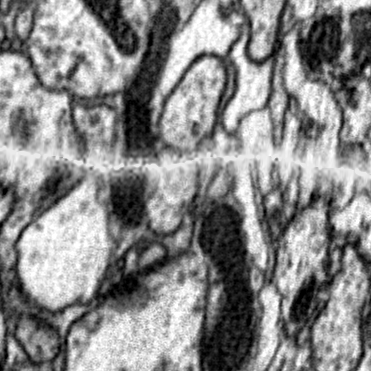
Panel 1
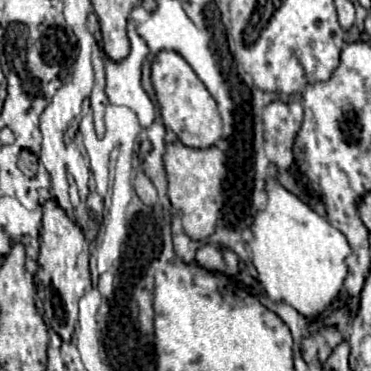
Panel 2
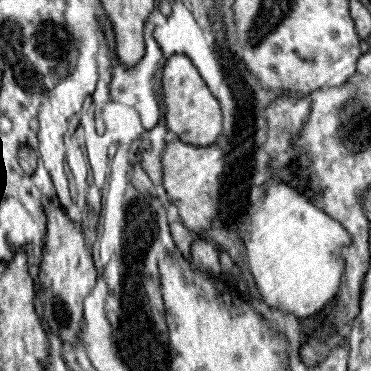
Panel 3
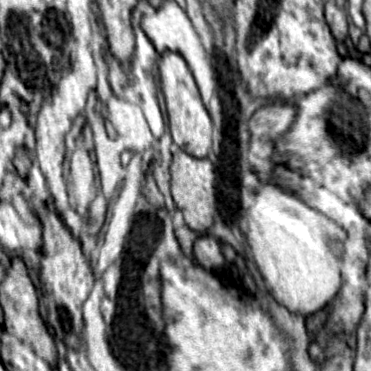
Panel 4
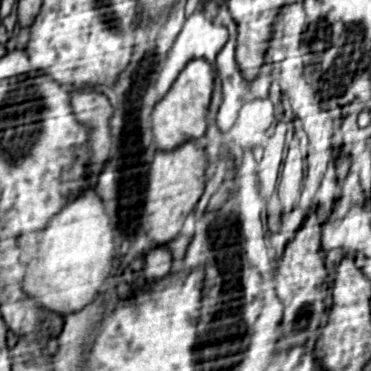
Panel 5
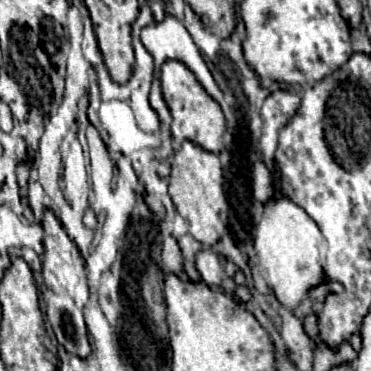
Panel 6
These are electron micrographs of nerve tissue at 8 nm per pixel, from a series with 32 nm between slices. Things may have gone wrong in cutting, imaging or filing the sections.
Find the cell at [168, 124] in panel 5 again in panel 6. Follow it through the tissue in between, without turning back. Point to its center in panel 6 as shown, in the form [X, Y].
[197, 117]

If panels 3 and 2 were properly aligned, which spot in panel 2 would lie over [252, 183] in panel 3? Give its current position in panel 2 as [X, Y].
[253, 188]

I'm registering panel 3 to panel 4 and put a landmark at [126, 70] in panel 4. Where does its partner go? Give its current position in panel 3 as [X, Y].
[129, 77]

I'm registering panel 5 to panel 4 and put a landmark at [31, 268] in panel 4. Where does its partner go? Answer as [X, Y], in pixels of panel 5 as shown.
[335, 264]

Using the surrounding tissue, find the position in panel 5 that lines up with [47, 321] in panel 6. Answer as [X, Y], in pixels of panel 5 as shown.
[325, 316]

